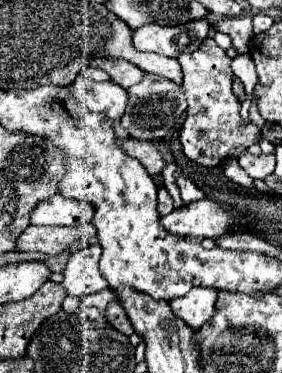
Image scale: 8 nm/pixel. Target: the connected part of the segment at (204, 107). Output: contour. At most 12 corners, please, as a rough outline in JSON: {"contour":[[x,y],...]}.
{"contour":[[214,39],[178,57],[184,155],[220,165],[260,133],[232,93],[232,59]]}

